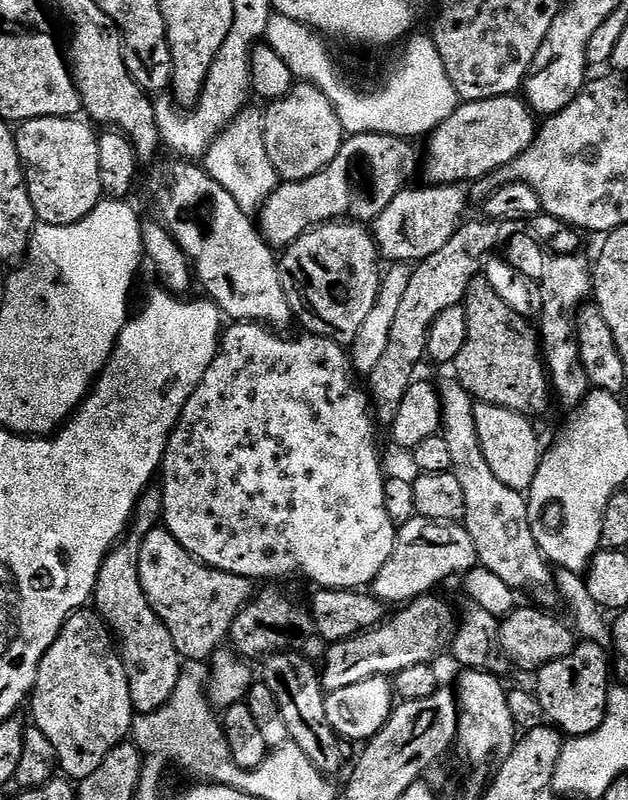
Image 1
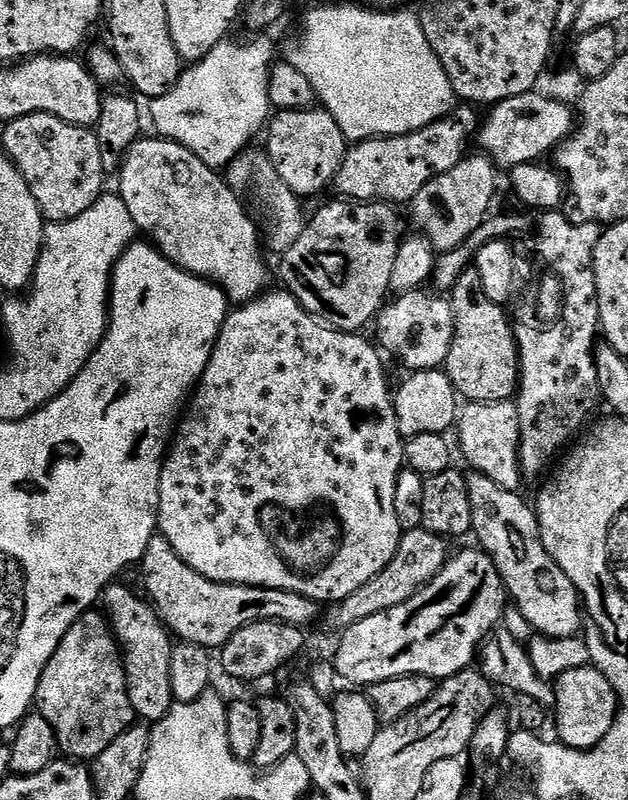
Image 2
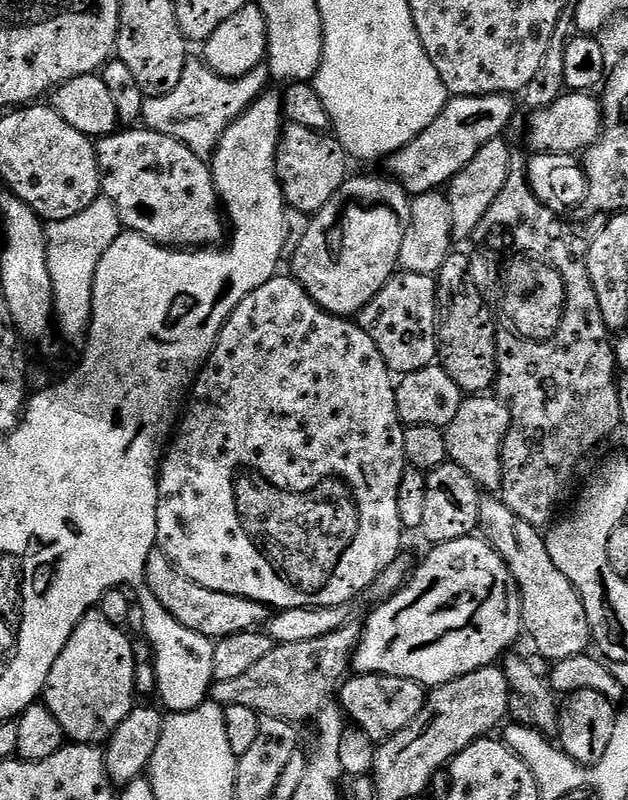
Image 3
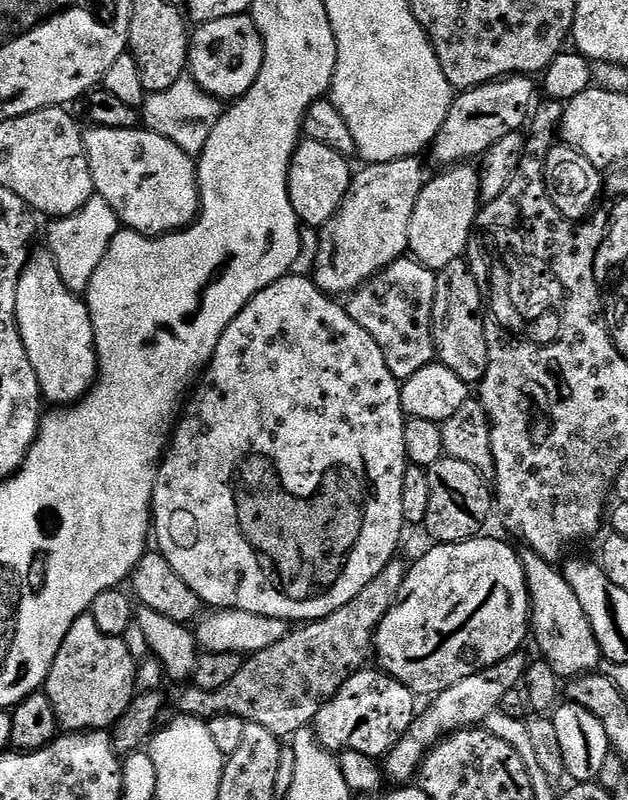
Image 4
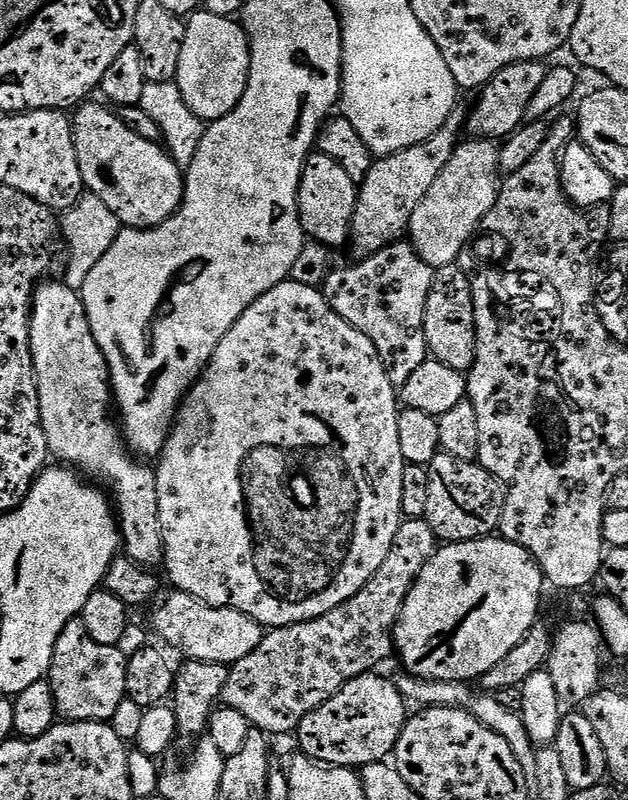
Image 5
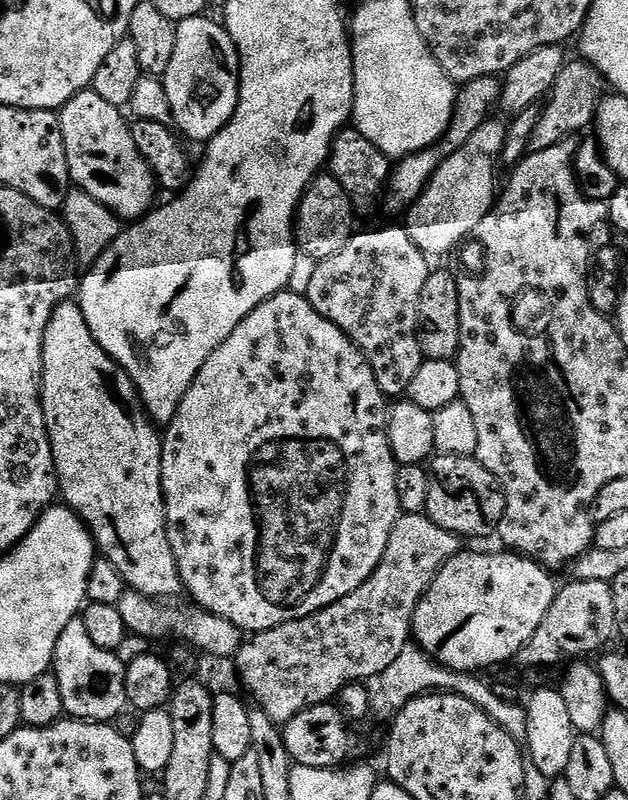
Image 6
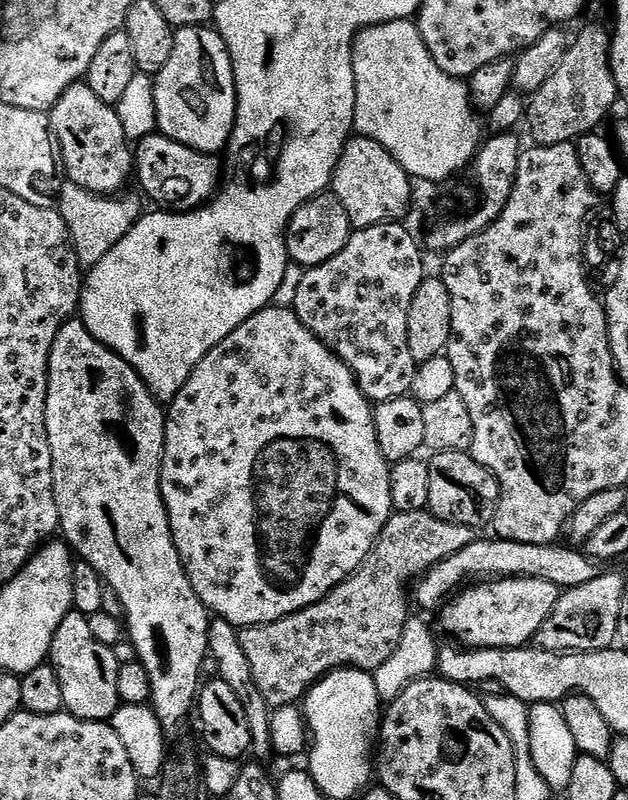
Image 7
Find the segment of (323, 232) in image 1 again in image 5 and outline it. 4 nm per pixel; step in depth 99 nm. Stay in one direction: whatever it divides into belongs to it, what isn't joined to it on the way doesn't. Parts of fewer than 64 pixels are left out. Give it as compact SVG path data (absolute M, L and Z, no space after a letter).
M457 106L444 125L426 142L373 159L366 178L359 181L356 193L350 248L357 252L357 257L373 256L378 250L405 239L418 202L426 198L426 190L434 186L434 178L438 178L438 174L442 174L442 166L450 162L454 150L462 143L460 131L463 133L465 128L465 109Z

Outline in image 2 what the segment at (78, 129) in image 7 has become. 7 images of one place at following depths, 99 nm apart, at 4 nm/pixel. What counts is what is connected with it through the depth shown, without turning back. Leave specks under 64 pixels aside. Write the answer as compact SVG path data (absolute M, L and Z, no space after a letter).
M155 139L137 140L132 149L122 157L124 165L120 168L118 195L126 202L137 229L143 235L145 232L146 235L153 236L148 238L154 241L155 247L181 270L212 281L224 291L224 295L233 305L250 303L269 287L268 264L264 261L261 229L260 232L256 229L256 224L248 217L243 202L236 197L237 189L217 169L206 166L202 158L173 140Z

